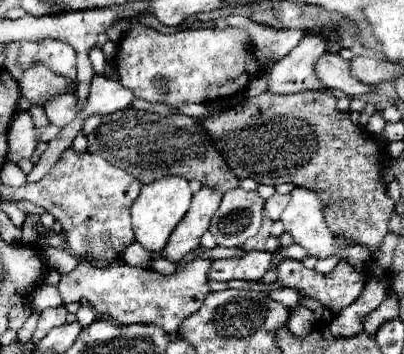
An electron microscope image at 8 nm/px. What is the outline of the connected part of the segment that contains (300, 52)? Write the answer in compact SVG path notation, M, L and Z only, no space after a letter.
M306 34L300 44L268 72L268 92L294 94L302 90L328 90L314 70L318 58L326 52L328 38L324 34Z

